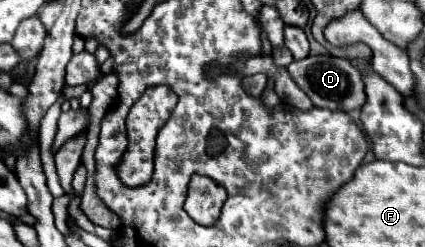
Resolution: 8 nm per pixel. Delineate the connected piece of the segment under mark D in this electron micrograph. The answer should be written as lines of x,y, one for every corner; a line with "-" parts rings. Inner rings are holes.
309,55
307,59
301,61
293,61
287,67
291,79
309,95
309,99
313,101
315,107
321,109
343,109
343,111
353,111
365,105
365,87
363,87
363,79
357,73
357,69
353,65
349,65
347,59
339,59
339,57
329,57
329,55

